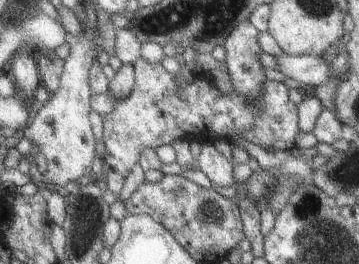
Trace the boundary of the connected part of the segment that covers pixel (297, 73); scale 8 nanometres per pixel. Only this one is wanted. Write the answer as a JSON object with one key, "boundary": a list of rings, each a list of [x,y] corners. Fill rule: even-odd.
{"boundary":[[[279,54],[274,56],[276,70],[307,86],[319,86],[329,80],[329,65],[320,56]]]}

